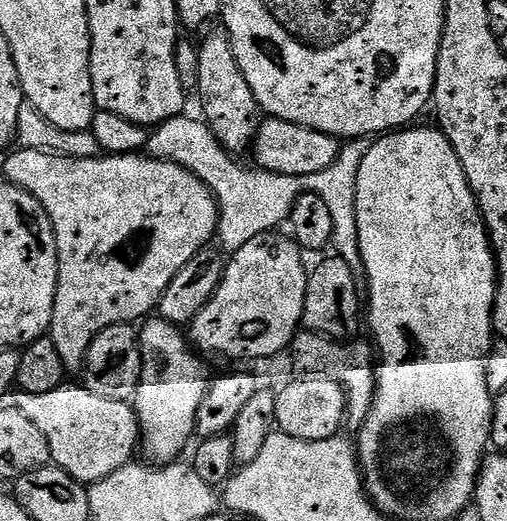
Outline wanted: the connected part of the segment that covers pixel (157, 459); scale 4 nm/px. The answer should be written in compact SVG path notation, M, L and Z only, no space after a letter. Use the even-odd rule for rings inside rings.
M162 319L151 320L142 326L144 329L138 330L141 379L137 383L133 408L139 420L141 453L152 466L162 467L178 462L187 444L188 449L192 444L191 437L196 436L197 407L201 407L201 399L205 399L209 376L203 366L204 358L196 352L180 326Z

